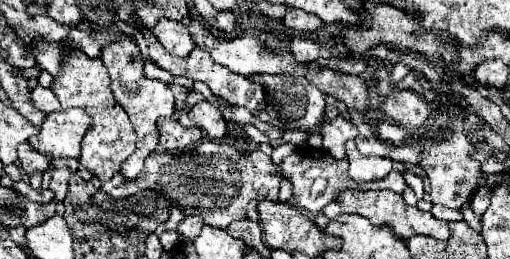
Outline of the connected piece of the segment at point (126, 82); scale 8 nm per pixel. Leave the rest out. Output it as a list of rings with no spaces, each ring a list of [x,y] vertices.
[[[126,38],[122,42],[108,44],[102,48],[102,62],[108,68],[110,74],[110,88],[116,96],[116,100],[122,104],[122,108],[128,112],[130,122],[134,124],[136,132],[136,150],[134,154],[122,164],[122,174],[126,180],[134,180],[144,166],[144,158],[152,154],[158,146],[158,130],[156,130],[156,120],[162,116],[172,116],[174,114],[174,94],[170,92],[168,84],[160,80],[148,80],[144,76],[144,62],[140,56],[140,50],[132,38]]]

